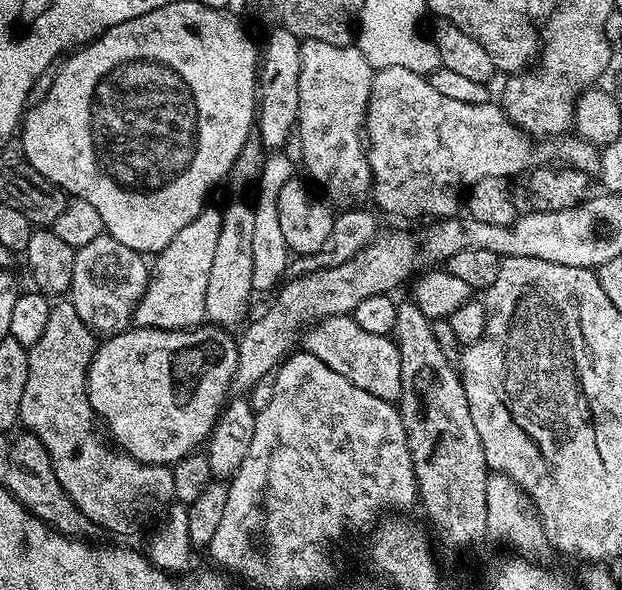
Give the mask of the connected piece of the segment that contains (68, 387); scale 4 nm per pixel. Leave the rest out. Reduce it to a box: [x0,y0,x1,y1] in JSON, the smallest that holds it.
[19,301,175,534]

